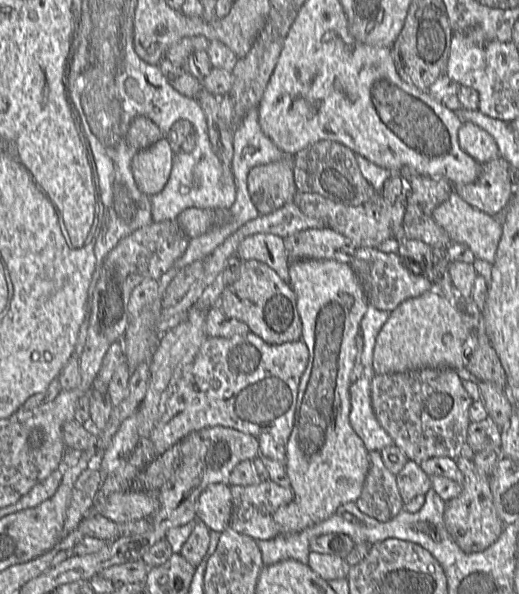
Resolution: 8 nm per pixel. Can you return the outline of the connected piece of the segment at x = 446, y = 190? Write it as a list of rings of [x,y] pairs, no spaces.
[[[408,166],[397,172],[408,187],[403,226],[411,226],[432,218],[433,210],[454,192],[454,185],[445,178],[421,175]]]

